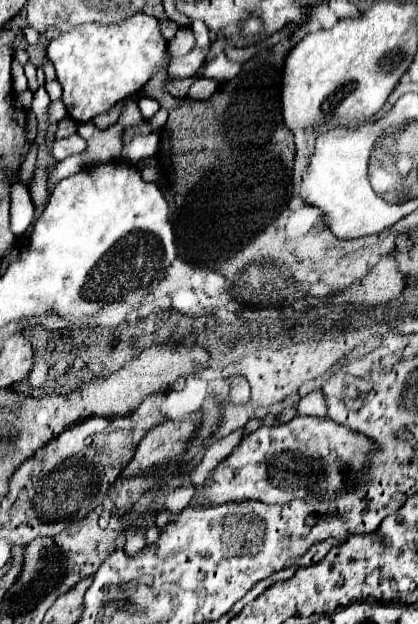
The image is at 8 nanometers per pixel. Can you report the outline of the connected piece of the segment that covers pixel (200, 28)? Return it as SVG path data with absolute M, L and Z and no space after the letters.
M194 21L192 29L196 33L196 47L206 47L210 43L210 39L208 39L208 27L202 21Z

